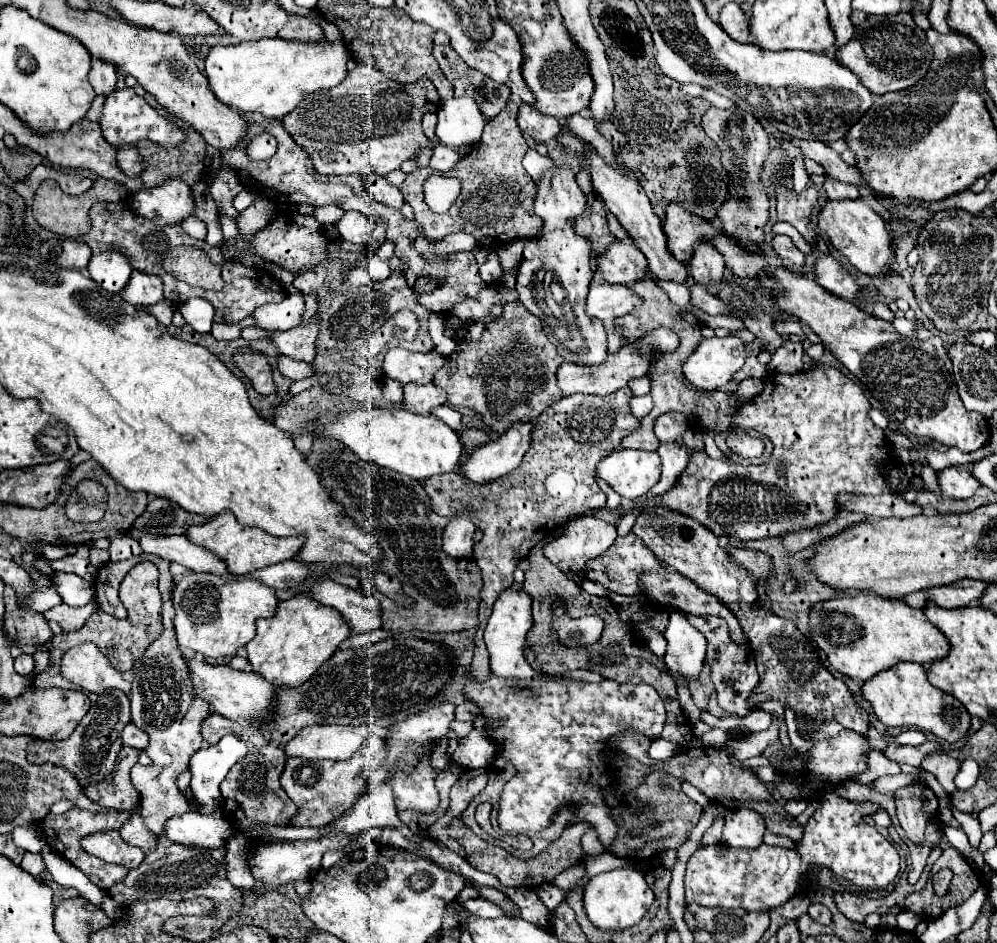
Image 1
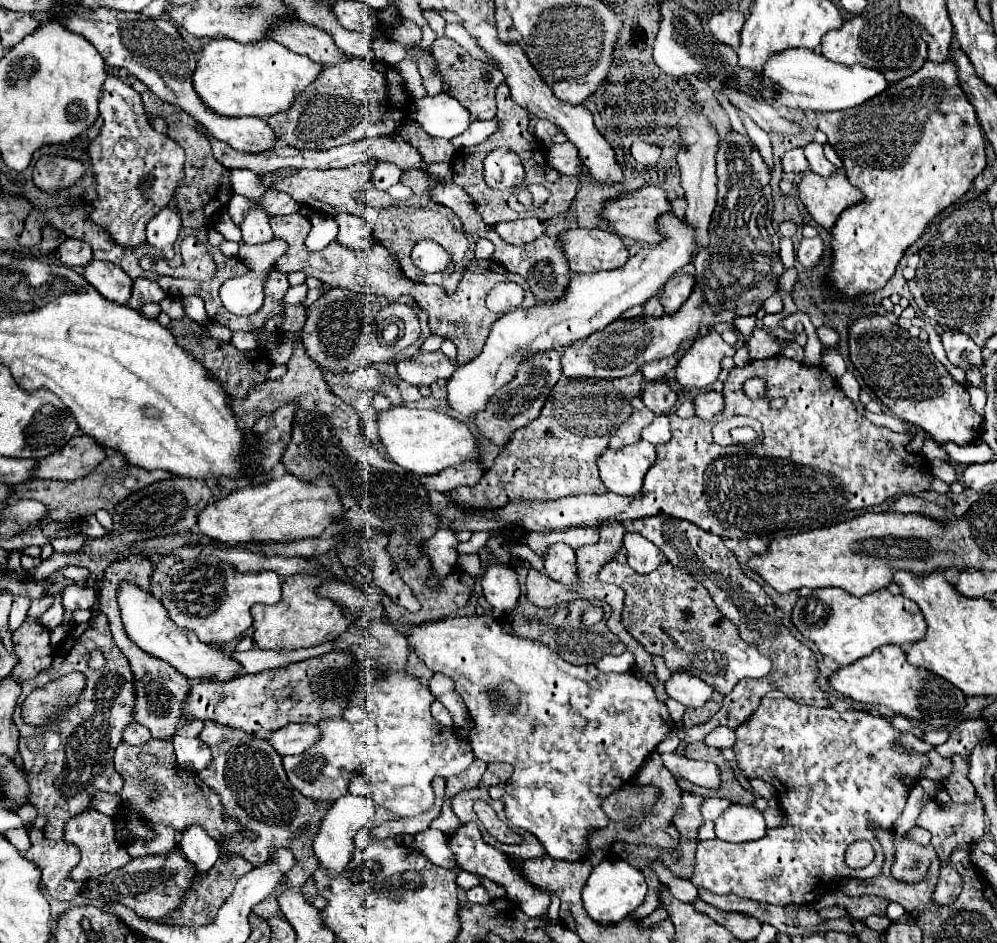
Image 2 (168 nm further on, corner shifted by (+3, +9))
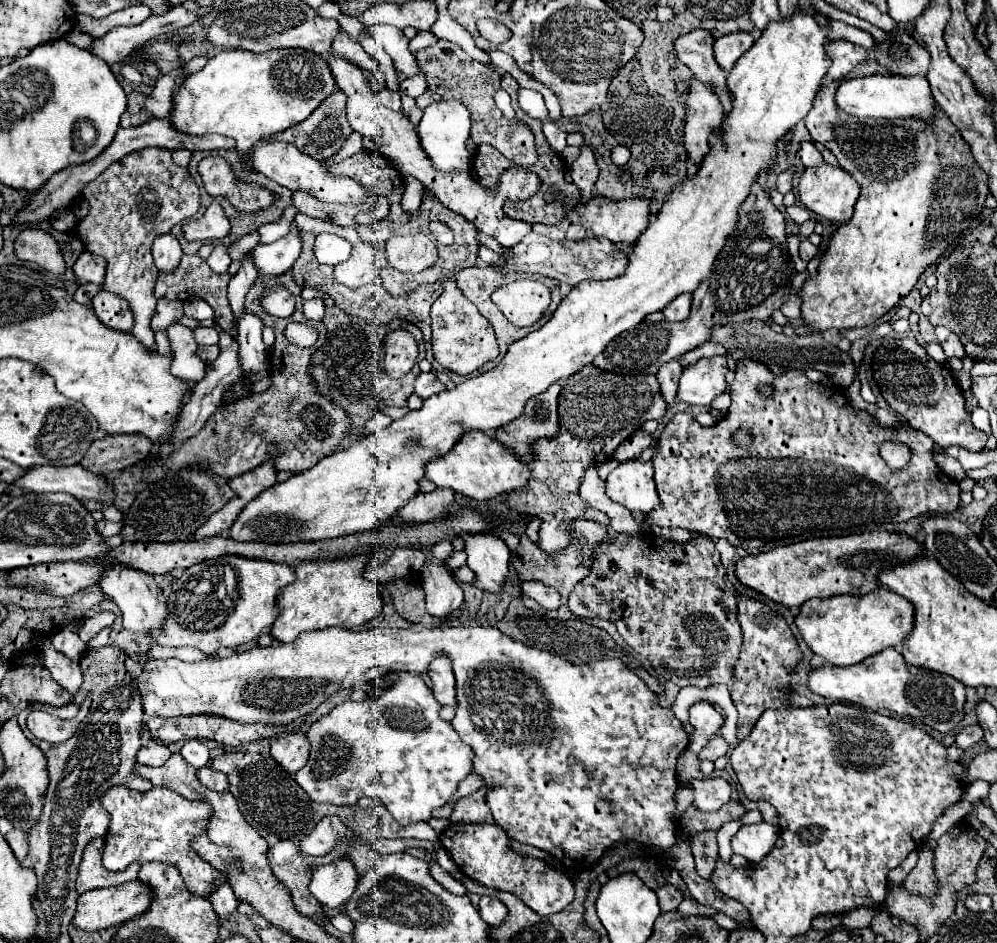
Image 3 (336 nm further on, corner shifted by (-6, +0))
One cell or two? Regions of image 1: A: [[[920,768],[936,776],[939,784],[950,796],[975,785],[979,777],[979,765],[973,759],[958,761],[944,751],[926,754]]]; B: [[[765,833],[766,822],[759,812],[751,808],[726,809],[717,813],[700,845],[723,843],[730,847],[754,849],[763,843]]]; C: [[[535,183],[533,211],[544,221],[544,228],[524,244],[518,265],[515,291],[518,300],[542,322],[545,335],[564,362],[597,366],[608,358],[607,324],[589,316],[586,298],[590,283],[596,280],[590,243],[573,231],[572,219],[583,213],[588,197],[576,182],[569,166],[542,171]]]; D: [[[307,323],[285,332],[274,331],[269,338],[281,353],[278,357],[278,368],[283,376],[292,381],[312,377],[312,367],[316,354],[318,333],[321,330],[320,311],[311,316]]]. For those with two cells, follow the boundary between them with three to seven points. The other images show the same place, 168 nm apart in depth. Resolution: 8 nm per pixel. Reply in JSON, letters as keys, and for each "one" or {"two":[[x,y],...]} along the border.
{"A":{"two":[[961,761],[953,778],[953,782],[958,790]]},"B":{"two":[[722,812],[723,827],[722,842]]},"C":"one","D":{"two":[[281,355],[284,354],[311,364]]}}

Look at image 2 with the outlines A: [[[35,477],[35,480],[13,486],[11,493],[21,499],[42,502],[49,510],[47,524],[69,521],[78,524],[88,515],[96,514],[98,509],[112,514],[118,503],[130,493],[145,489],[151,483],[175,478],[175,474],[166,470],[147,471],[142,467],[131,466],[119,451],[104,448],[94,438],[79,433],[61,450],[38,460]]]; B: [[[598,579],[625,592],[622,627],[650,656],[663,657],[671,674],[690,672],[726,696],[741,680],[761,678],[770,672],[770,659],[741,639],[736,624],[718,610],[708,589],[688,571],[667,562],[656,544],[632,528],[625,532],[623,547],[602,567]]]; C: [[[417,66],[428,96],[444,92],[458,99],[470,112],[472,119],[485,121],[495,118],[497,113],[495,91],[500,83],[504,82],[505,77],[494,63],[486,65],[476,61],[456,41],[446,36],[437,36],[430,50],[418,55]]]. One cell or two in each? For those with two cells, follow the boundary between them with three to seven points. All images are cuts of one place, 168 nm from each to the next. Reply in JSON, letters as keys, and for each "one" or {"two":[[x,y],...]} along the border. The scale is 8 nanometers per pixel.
{"A":{"two":[[108,449],[105,457],[93,469],[77,479],[37,478]]},"B":{"two":[[624,545],[627,562],[640,573],[654,570],[663,561],[666,562]]},"C":{"two":[[430,51],[430,56],[442,81],[442,91]]}}

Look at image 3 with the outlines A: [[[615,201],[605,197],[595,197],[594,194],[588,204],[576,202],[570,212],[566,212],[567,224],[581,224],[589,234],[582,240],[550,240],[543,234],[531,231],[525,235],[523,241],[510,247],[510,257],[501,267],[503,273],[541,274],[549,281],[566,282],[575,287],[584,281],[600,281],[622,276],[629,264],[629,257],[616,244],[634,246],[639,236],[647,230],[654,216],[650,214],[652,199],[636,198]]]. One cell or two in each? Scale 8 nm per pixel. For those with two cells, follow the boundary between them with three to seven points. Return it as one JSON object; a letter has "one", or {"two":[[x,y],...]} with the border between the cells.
{"A":{"two":[[589,234],[606,237],[615,245]]}}

